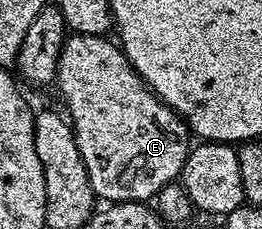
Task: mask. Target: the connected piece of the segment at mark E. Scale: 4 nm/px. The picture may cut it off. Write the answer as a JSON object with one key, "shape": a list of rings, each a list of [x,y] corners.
{"shape":[[[81,32],[69,35],[58,58],[54,84],[60,87],[63,107],[72,129],[76,131],[78,150],[82,154],[82,162],[86,162],[93,196],[108,204],[121,204],[127,200],[148,202],[156,197],[162,186],[173,183],[179,177],[190,151],[190,129],[182,117],[164,104],[133,70],[119,43],[112,41],[111,44],[108,39],[107,35]]]}

